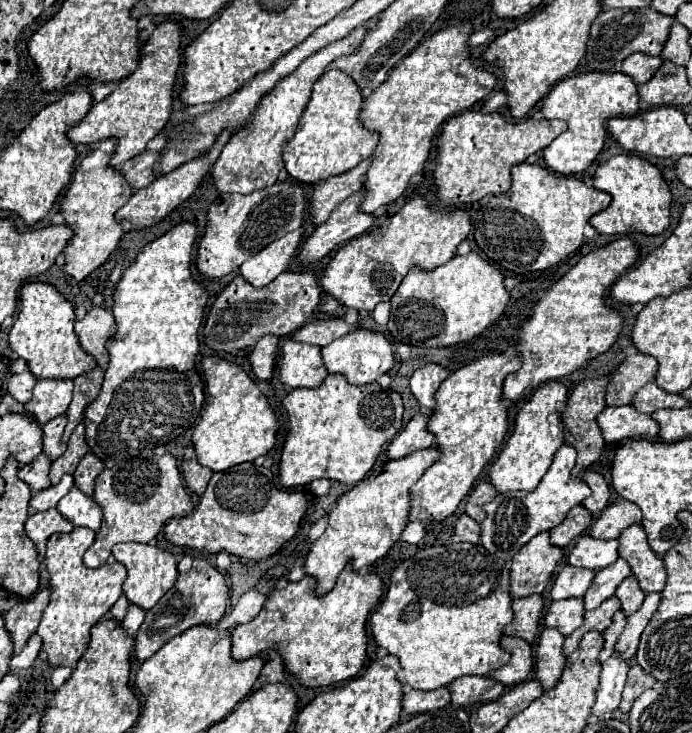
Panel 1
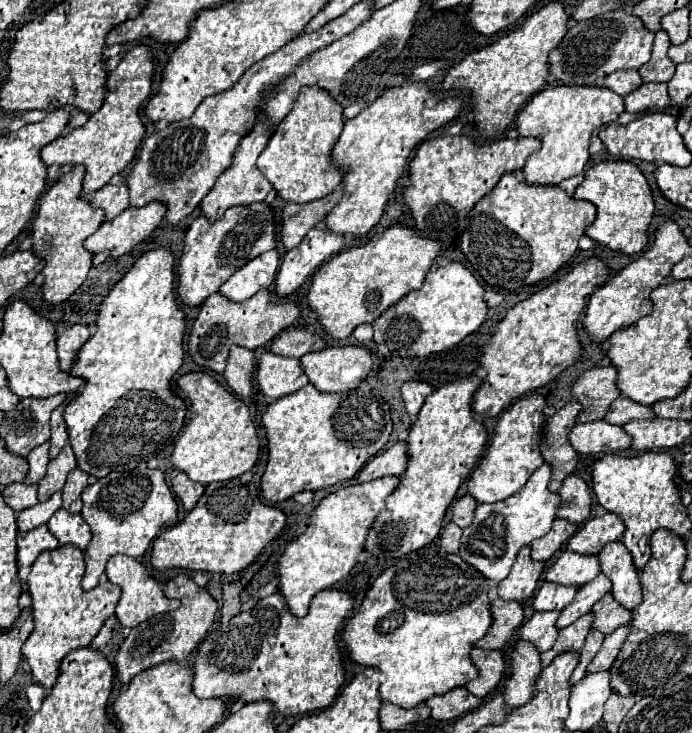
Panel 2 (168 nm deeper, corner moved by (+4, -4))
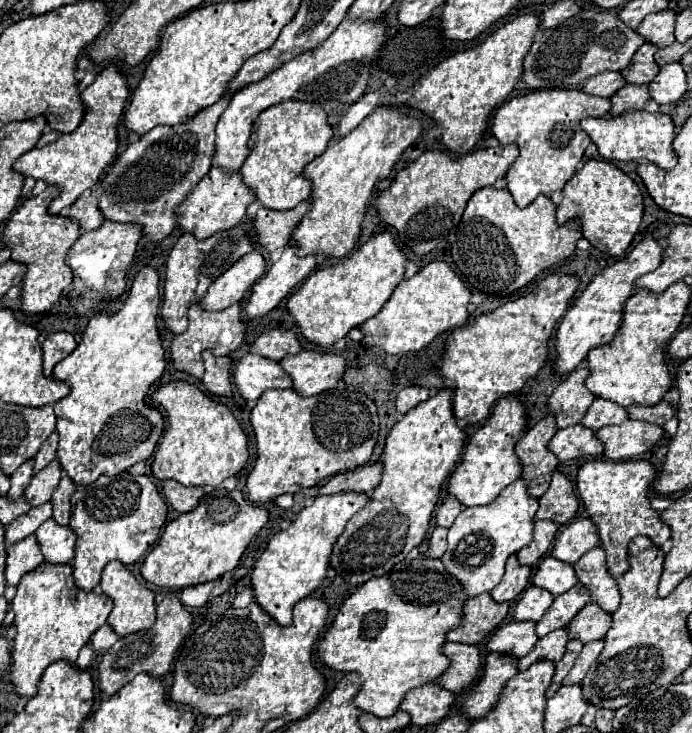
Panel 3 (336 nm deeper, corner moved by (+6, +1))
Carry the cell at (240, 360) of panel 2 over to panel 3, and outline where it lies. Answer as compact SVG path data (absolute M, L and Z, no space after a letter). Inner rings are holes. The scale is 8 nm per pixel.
M204 350L202 354L206 374L202 376L202 382L206 384L206 390L218 396L226 396L232 392L232 358L230 356L214 356L212 350Z

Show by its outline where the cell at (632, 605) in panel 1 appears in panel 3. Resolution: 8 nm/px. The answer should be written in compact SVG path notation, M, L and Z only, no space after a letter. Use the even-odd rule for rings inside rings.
M590 602L572 618L568 630L570 630L570 638L592 642L604 638L608 626L612 626L612 614L604 612L596 602Z

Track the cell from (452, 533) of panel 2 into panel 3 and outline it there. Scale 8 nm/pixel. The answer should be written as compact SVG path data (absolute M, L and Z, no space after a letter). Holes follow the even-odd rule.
M436 526L436 530L432 532L432 536L430 536L430 548L432 548L432 556L434 558L440 558L446 552L446 548L448 548L446 534L448 534L448 528L442 528L442 526Z

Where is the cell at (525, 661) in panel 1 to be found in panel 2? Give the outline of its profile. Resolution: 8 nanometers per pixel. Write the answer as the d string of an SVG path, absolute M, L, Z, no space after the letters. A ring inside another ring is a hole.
M474 649L470 651L472 663L478 667L478 679L466 683L466 689L476 697L486 697L490 691L498 687L504 679L506 663L502 651L488 651L488 649Z

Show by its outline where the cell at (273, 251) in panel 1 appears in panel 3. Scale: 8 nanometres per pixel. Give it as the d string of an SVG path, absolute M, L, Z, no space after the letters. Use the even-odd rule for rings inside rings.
M248 252L244 258L240 258L234 266L230 266L220 278L212 282L212 286L206 292L206 298L200 300L200 304L206 310L222 310L232 306L234 302L240 302L246 292L252 290L252 286L260 280L260 276L266 272L266 260L260 252Z

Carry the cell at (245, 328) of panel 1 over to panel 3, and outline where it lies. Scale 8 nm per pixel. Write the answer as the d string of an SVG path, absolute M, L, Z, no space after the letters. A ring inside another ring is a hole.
M240 302L220 310L220 312L212 312L202 308L200 304L192 304L188 310L188 330L184 334L174 336L172 340L172 360L174 366L178 370L190 372L196 378L204 376L204 362L202 362L202 352L206 348L212 348L212 352L216 356L224 356L224 354L232 354L246 338L246 330L248 330L248 322L242 320L242 306Z

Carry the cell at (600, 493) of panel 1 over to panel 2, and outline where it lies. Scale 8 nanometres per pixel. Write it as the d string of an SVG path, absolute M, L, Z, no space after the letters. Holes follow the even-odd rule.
M568 475L562 481L558 491L562 505L556 511L558 519L566 519L570 523L584 523L592 511L592 493L590 487L576 475Z

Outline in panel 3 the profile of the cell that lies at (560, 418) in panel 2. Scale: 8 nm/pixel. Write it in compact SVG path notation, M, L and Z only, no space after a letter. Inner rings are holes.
M546 416L536 426L532 426L516 444L516 454L524 466L522 476L528 482L530 494L536 498L548 490L552 472L560 462L558 456L548 448L548 442L554 438L556 430L556 418Z

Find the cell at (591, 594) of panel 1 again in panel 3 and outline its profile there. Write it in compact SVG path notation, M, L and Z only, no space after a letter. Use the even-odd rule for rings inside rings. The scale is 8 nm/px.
M576 584L574 588L570 588L566 594L560 594L552 608L548 610L548 614L544 614L544 618L536 624L536 632L538 636L546 636L548 632L568 626L568 622L590 602L590 590L584 590L582 584Z

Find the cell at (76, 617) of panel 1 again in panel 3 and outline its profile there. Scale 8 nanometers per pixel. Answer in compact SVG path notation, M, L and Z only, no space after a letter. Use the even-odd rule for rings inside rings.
M42 562L34 570L26 572L18 584L18 592L12 600L16 638L12 644L14 664L10 668L10 682L20 696L32 698L38 692L40 678L48 664L56 660L76 662L80 648L88 638L106 622L114 602L104 592L84 592L74 584L72 564Z

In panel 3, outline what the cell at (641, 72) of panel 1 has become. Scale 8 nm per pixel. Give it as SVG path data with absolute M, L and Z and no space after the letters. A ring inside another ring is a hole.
M602 72L602 74L596 74L592 76L584 86L582 90L588 92L588 94L594 94L594 96L612 96L616 94L622 86L626 86L626 80L622 78L620 72Z

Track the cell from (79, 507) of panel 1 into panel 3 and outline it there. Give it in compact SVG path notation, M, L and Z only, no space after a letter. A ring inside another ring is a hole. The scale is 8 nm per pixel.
M50 518L44 524L40 524L40 528L36 530L36 538L40 542L46 562L52 564L72 562L78 538L70 526L60 526L54 518Z

